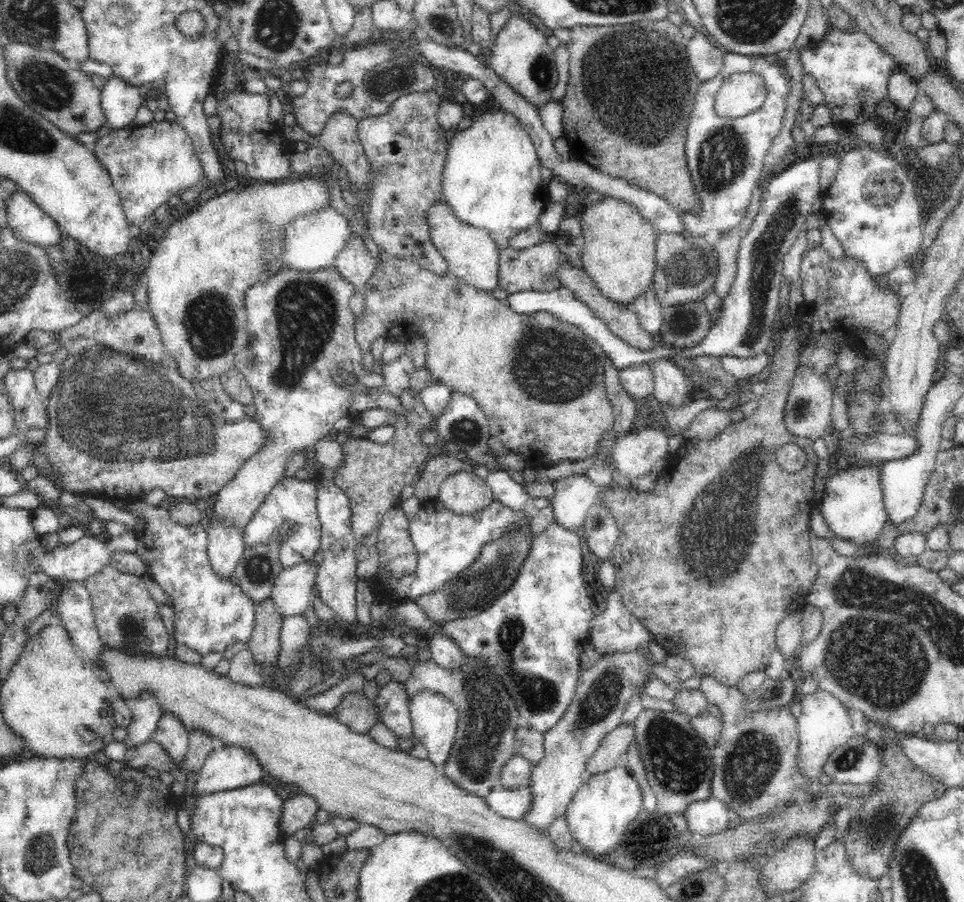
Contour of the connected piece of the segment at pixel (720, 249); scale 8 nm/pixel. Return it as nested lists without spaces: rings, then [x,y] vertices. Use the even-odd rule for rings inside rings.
[[[764,185],[758,186],[752,194],[752,202],[748,206],[747,213],[742,222],[736,228],[722,234],[718,242],[714,245],[716,253],[718,253],[718,276],[714,284],[714,292],[724,299],[728,296],[728,290],[736,278],[736,264],[738,264],[738,250],[740,240],[748,233],[750,226],[754,223],[754,216],[758,214],[759,202],[761,199],[762,189]]]

